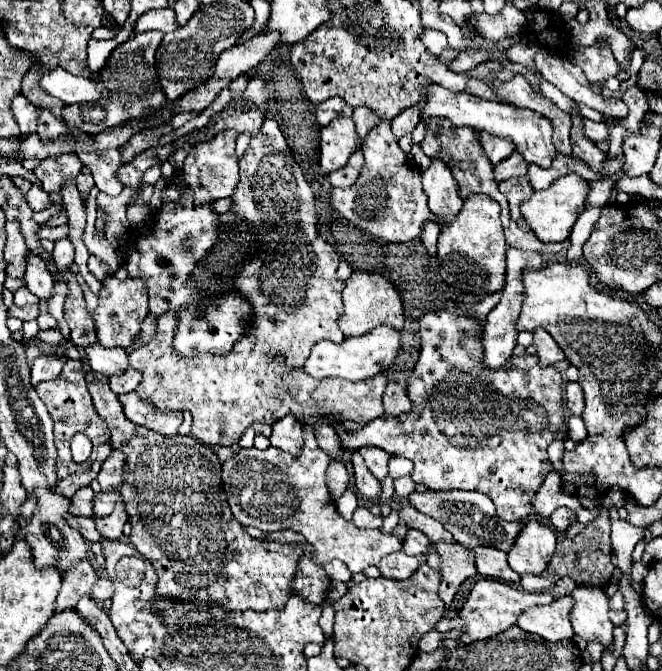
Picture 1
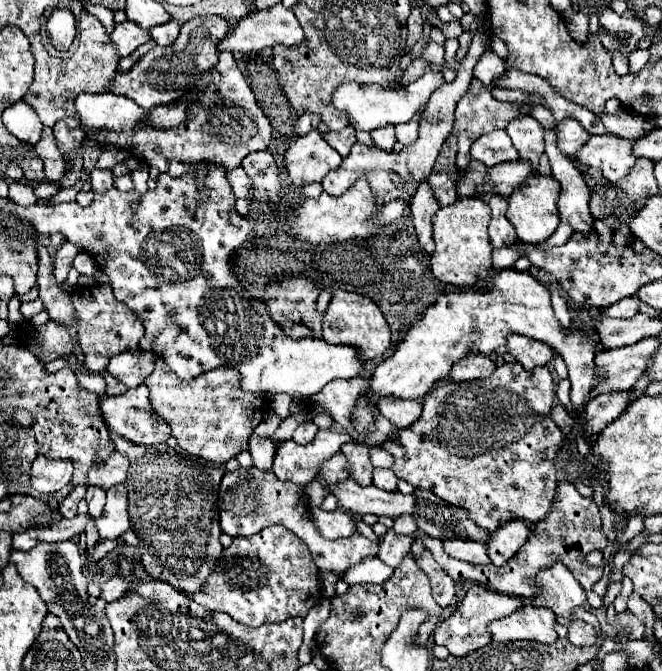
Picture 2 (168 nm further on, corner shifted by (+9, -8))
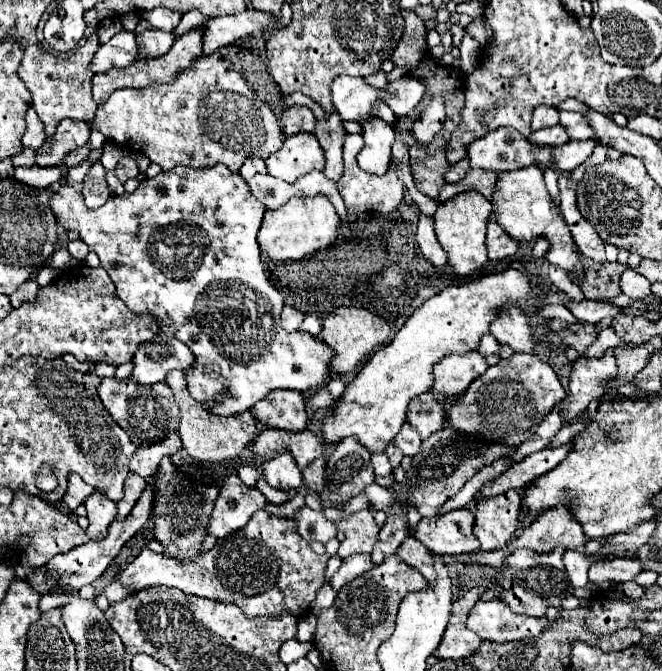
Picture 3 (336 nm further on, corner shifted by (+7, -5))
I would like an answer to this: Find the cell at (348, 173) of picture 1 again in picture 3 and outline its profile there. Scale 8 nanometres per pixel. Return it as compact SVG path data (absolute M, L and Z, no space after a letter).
M347 135L345 139L345 145L343 145L343 161L345 161L345 171L341 175L341 179L337 181L337 189L347 205L347 211L349 211L349 219L351 221L367 221L367 219L373 219L373 217L379 217L379 215L387 215L391 213L393 209L397 209L397 205L401 203L407 187L403 185L403 181L397 177L397 171L395 171L395 165L389 167L389 171L383 175L383 177L377 177L377 175L371 175L371 173L365 173L359 165L357 165L357 153L361 151L361 135Z

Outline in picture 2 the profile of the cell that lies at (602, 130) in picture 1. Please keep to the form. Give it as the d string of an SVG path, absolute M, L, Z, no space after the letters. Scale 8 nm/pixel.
M561 120L557 124L557 144L559 144L559 150L563 154L567 154L567 156L575 154L587 140L589 140L589 134L583 132L579 122Z

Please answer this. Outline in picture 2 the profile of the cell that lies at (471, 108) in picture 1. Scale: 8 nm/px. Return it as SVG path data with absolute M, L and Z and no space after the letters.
M425 72L419 80L415 80L409 86L379 86L379 84L357 84L357 82L345 82L333 92L333 106L347 114L349 126L355 130L375 130L383 128L385 124L401 124L409 122L415 114L419 114L419 108L425 108L431 92L435 90L435 74L437 72Z

